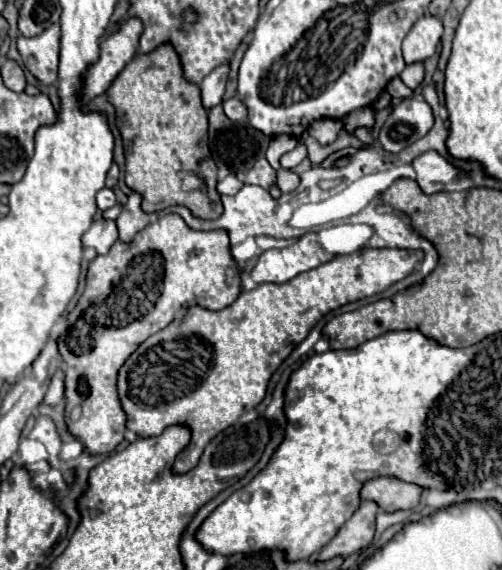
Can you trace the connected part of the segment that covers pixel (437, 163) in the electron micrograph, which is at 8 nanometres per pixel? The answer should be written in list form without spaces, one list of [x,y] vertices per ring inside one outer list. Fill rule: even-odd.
[[[426,151],[424,155],[416,157],[410,163],[416,171],[416,183],[426,195],[442,191],[446,183],[454,183],[462,179],[462,173],[454,169],[444,157],[440,157],[436,151]]]

